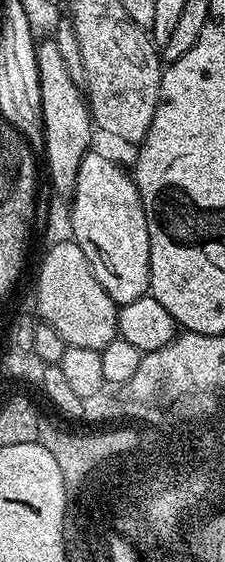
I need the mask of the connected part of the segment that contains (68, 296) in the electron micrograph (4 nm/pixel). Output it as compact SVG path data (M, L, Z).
M57 241L45 253L37 269L37 317L46 321L64 339L66 346L91 347L101 350L119 334L116 301L103 291L99 279L87 263L87 255L76 241Z

